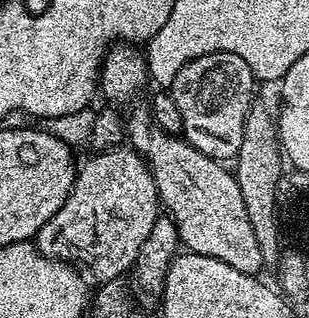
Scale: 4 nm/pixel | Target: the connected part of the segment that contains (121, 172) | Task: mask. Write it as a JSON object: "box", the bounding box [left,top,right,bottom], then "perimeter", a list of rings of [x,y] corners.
{"box":[34,147,162,283],"perimeter":[[[117,147],[90,157],[85,165],[83,162],[79,166],[76,182],[66,203],[62,203],[60,210],[39,229],[34,244],[45,257],[71,263],[81,270],[89,269],[97,277],[97,282],[103,283],[123,278],[123,273],[135,266],[136,256],[142,251],[142,243],[146,243],[146,235],[150,235],[157,217],[161,216],[162,206],[154,175],[135,149]]]}

